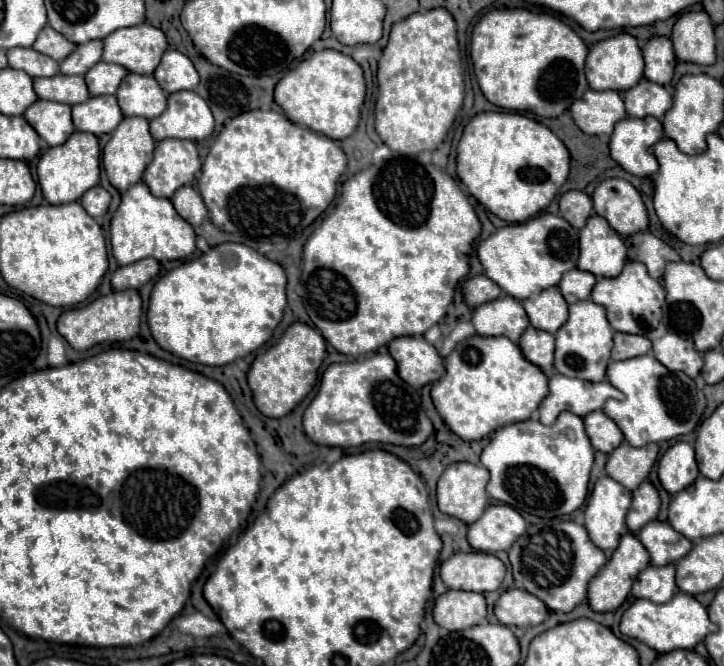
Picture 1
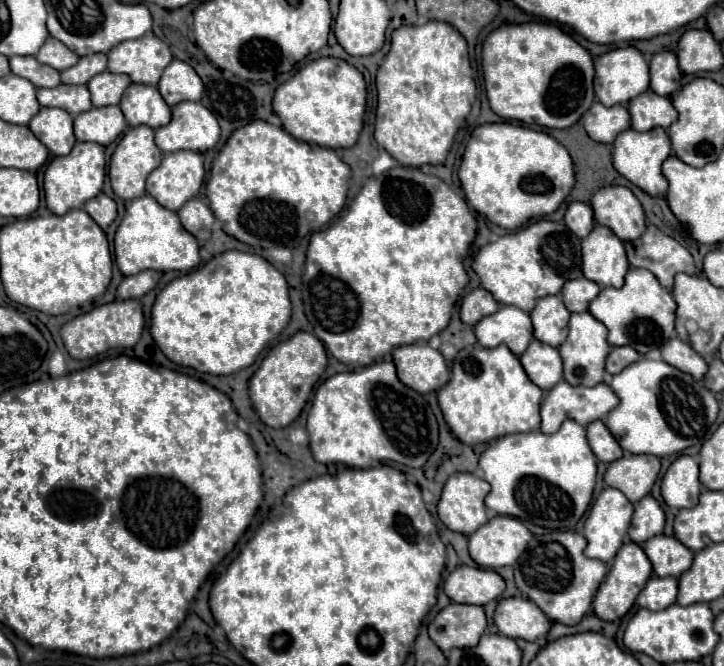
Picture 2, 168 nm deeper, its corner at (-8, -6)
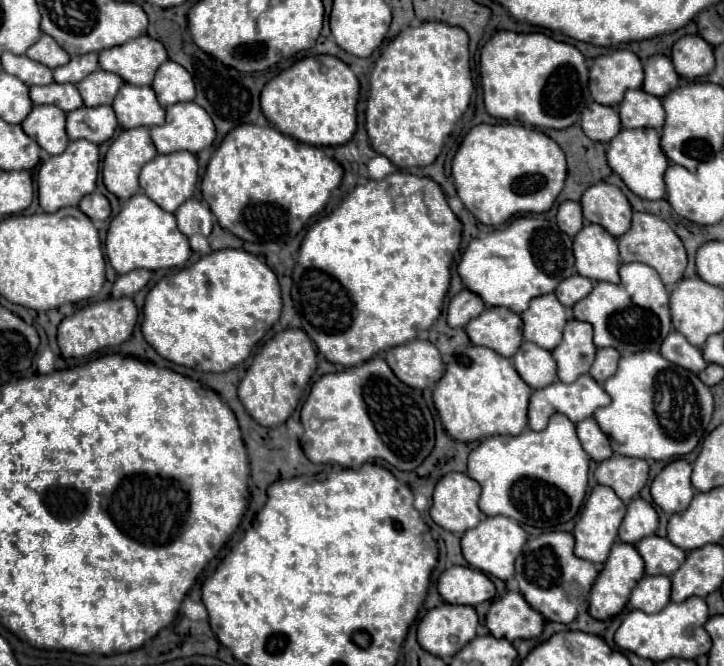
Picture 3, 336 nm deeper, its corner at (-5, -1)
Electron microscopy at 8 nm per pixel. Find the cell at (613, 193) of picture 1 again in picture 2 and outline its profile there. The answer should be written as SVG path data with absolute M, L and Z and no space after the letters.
M602 187L594 193L590 205L594 221L612 229L618 239L632 241L644 233L646 217L642 205L628 187Z

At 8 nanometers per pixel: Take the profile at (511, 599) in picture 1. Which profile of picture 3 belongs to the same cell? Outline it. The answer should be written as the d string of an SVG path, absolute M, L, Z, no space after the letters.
M507 592L491 604L485 622L495 638L515 640L537 638L543 630L545 618L537 614L519 592Z

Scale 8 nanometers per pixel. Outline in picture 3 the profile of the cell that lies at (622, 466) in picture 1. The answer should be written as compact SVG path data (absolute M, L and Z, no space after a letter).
M613 454L611 458L603 460L597 466L593 476L599 484L613 488L621 500L631 500L645 486L647 474L649 474L647 460Z

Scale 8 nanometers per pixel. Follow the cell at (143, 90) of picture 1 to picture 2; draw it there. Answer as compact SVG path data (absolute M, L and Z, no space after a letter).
M132 83L120 101L120 109L130 127L148 125L152 129L164 127L170 123L170 107L164 103L160 91L152 85Z

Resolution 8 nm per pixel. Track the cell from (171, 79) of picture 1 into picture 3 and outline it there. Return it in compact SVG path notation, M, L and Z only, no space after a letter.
M167 60L159 66L153 80L153 90L161 106L195 100L195 82L191 74L173 60Z

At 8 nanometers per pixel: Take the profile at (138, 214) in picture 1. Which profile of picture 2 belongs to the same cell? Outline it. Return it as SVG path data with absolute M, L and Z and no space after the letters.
M150 195L134 199L124 219L120 221L114 237L114 255L116 265L122 275L136 275L146 269L154 271L190 271L200 263L198 241L180 227L178 215L156 203Z

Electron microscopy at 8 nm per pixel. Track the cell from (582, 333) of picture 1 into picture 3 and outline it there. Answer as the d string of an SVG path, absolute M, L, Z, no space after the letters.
M571 318L563 330L561 344L551 352L557 362L557 376L561 382L575 382L577 376L587 374L597 346L593 342L593 326Z

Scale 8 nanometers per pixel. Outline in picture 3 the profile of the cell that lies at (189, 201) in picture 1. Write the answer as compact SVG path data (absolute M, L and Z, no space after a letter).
M191 198L187 202L183 202L177 212L177 226L185 236L193 236L193 234L203 234L209 236L211 226L213 226L213 214L209 210L209 206L205 206L203 202Z

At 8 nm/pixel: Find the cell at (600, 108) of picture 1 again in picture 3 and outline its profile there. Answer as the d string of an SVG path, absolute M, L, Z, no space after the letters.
M589 102L589 106L585 106L585 120L581 112L581 128L591 140L609 142L621 130L621 120L613 106Z

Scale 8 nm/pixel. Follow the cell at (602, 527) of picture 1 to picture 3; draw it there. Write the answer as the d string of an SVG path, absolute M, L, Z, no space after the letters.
M597 486L581 512L579 522L575 524L573 536L575 536L575 554L583 560L589 560L593 564L603 564L605 558L609 556L609 550L613 546L613 542L617 540L617 530L621 526L621 518L625 516L625 504L621 498L617 498L617 494L609 488L609 486Z

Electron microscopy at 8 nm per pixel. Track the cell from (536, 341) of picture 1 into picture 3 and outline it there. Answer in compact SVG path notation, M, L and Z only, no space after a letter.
M525 340L511 360L519 376L535 390L557 380L557 364L553 362L551 352L537 346L535 342Z

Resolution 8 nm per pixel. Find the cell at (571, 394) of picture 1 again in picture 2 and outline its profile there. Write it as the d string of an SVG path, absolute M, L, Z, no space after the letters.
M560 381L554 389L550 389L540 405L540 417L542 417L542 423L540 423L540 431L542 433L552 433L552 431L558 431L560 429L560 423L564 419L572 419L576 423L580 423L582 427L586 427L588 423L592 421L598 421L602 419L606 413L610 413L616 405L620 403L620 399L616 399L616 393L604 385L604 383L598 383L594 387L572 387L564 381Z

